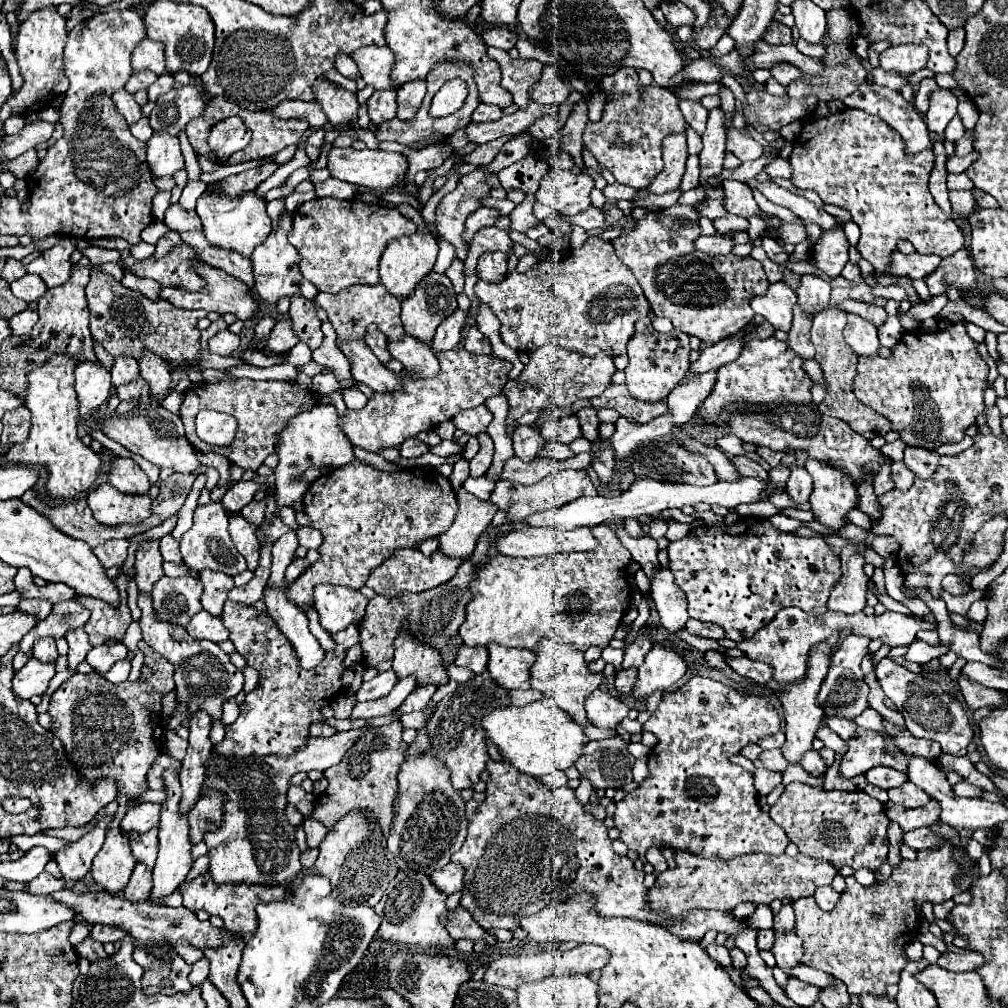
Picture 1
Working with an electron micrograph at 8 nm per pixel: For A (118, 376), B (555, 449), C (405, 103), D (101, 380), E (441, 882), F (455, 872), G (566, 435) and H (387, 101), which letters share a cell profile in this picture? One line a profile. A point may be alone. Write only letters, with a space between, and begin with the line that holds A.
A
B
C
D
E F
G
H

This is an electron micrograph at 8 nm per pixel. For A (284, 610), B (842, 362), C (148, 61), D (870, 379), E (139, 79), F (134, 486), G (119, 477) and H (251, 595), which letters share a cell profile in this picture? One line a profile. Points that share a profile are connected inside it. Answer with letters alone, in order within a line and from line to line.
A
B
C
D
E
F G
H

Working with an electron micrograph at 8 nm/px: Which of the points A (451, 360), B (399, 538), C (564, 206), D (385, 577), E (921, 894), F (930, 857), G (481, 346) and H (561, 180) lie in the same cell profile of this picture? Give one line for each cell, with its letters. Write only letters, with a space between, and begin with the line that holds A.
A
B
C H
D
E F
G

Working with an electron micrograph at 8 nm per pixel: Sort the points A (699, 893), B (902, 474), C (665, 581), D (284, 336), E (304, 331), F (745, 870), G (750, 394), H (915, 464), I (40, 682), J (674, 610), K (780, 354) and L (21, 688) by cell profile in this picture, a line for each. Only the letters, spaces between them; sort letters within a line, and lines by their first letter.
A F
B
C J
D
E
G K
H
I L

